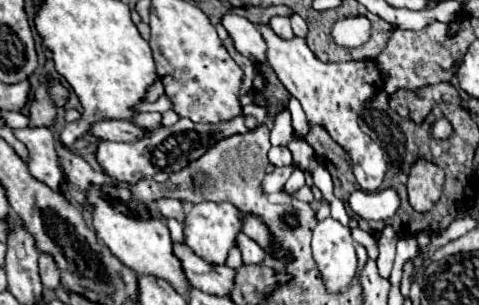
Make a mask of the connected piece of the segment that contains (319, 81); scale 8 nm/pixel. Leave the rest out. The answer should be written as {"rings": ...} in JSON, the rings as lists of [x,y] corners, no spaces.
{"rings":[[[259,25],[259,31],[269,47],[267,63],[273,67],[273,71],[277,73],[285,89],[299,99],[309,123],[325,127],[329,135],[351,155],[353,171],[361,189],[377,191],[383,183],[389,165],[383,149],[359,127],[359,117],[365,103],[371,101],[375,93],[383,89],[383,77],[377,63],[373,59],[347,61],[347,63],[323,63],[313,55],[305,39],[295,37],[291,41],[285,41],[277,37],[269,25]]]}

